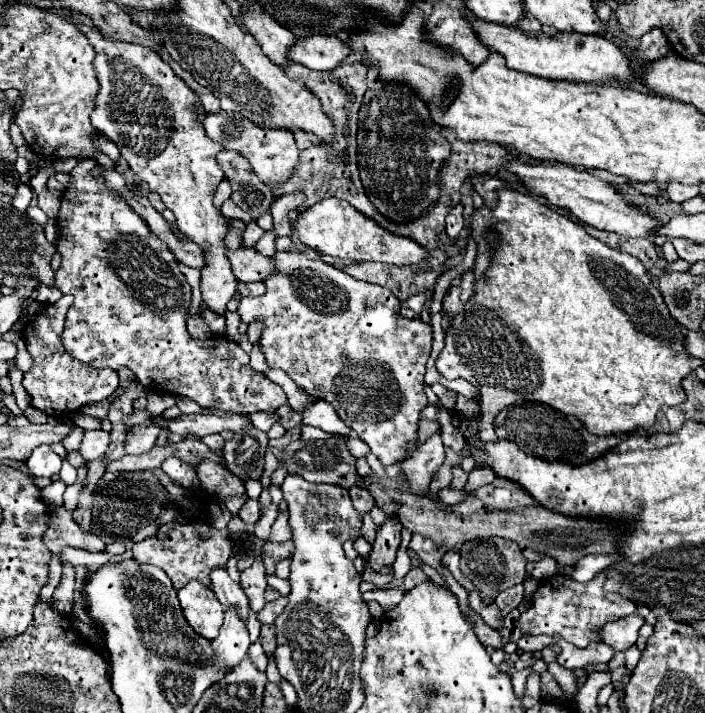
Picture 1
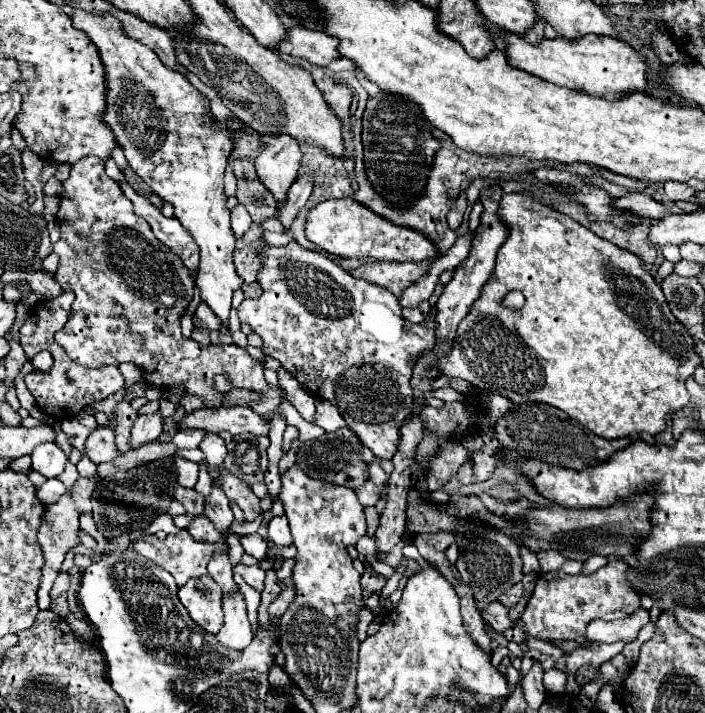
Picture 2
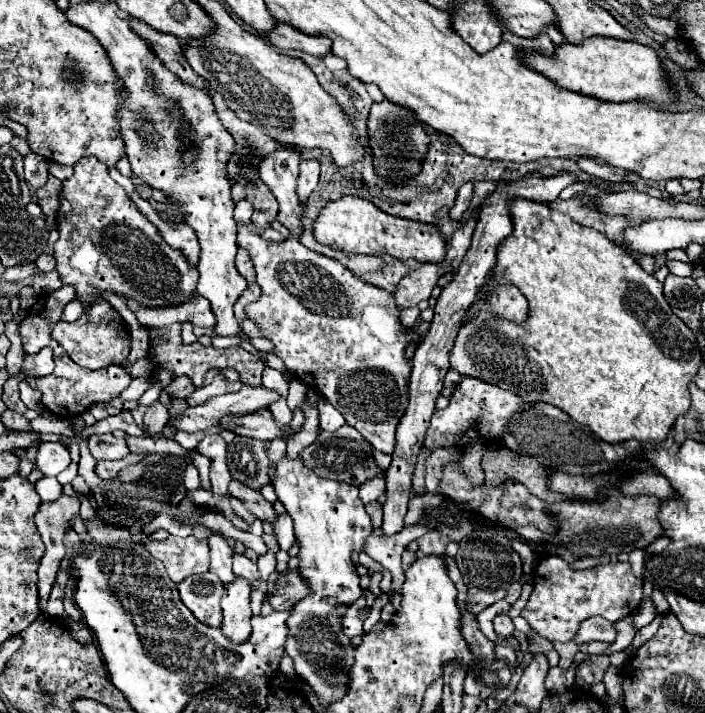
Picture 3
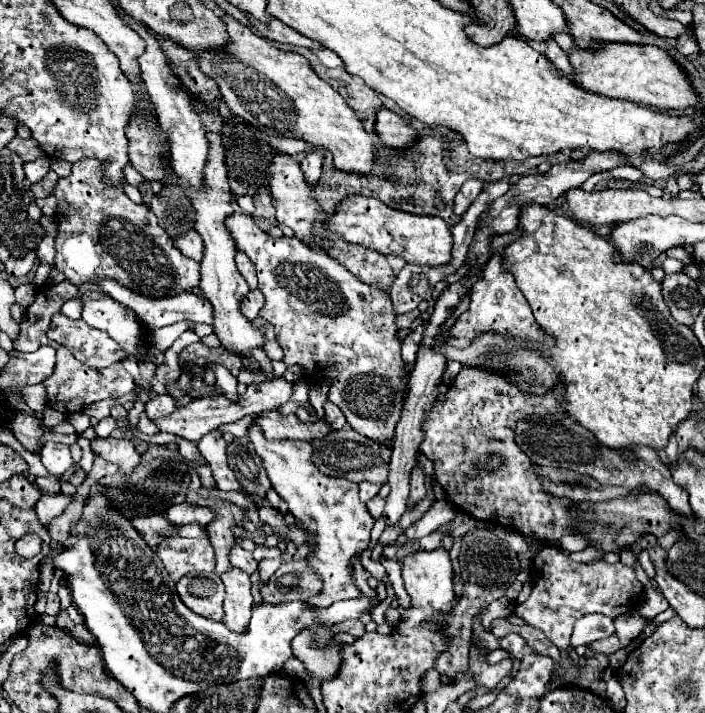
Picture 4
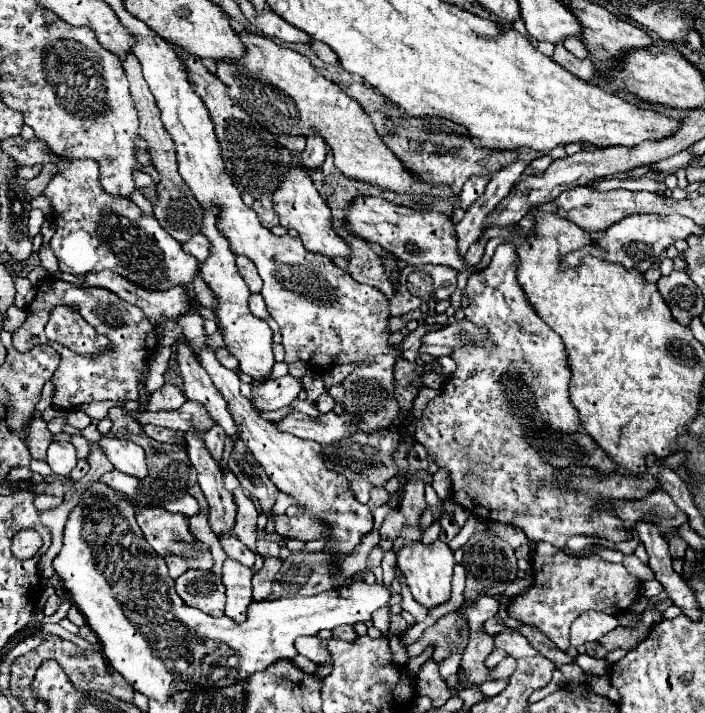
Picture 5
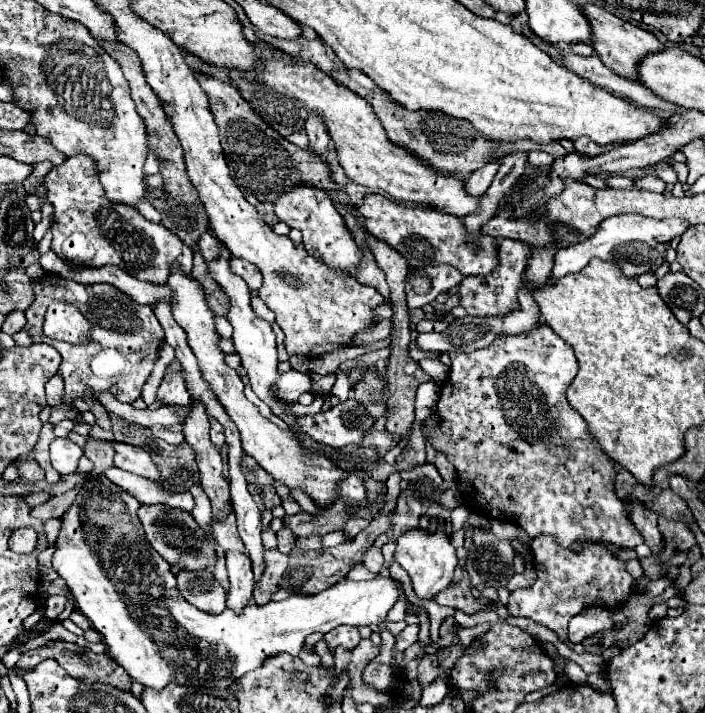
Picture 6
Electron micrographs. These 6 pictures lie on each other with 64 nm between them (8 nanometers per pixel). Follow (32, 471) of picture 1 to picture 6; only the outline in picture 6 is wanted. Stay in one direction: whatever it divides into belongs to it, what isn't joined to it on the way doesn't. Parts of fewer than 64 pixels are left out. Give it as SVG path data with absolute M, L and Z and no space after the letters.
M56 438L50 444L50 460L52 460L54 470L60 474L76 472L76 466L82 454L84 454L82 448L74 444L70 438Z

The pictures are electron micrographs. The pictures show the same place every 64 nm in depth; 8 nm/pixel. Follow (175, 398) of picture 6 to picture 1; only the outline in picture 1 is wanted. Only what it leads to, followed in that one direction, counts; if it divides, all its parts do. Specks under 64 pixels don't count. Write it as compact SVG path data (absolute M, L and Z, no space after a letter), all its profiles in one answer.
M152 422L144 426L136 426L130 434L126 434L124 452L126 454L146 454L154 446L158 434L160 434L160 428L154 426Z

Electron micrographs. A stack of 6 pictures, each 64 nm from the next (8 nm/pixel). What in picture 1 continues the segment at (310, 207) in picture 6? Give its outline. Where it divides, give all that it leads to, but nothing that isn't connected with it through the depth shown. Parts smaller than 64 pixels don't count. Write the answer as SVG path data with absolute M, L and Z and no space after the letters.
M218 110L216 114L208 114L204 118L204 132L216 142L220 144L224 150L234 150L238 152L240 156L244 156L250 166L252 166L252 172L266 184L272 186L272 190L276 190L278 186L282 186L294 166L298 164L298 154L300 150L296 148L294 144L294 138L292 138L292 132L284 130L284 128L260 128L256 124L252 124L250 120L246 120L242 114L238 112L224 112L224 110Z

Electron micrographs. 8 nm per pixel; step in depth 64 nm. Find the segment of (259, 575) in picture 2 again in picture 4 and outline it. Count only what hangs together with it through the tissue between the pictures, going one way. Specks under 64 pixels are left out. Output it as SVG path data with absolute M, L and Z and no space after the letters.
M236 544L230 550L230 562L232 562L232 566L236 566L238 570L242 570L242 572L246 572L250 576L256 572L256 560L252 558L252 554L246 552L244 548L236 546Z

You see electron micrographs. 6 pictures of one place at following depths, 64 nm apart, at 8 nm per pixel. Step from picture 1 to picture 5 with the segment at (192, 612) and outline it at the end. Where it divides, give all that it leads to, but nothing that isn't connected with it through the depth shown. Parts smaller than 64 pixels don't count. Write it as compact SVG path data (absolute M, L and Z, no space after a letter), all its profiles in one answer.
M184 572L176 580L176 592L184 600L184 604L192 608L204 610L210 616L224 614L224 584L214 572Z

